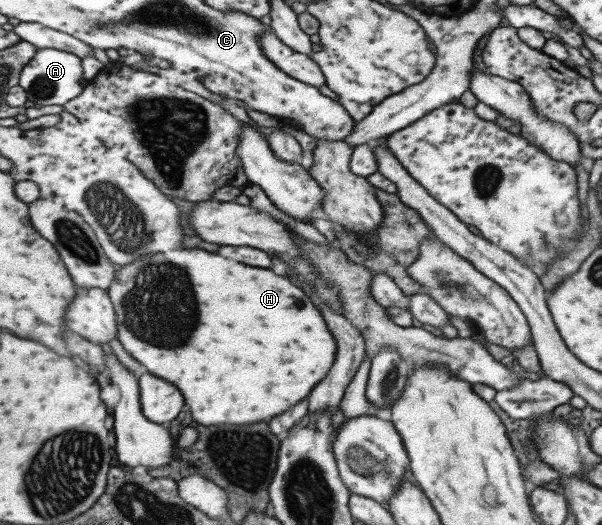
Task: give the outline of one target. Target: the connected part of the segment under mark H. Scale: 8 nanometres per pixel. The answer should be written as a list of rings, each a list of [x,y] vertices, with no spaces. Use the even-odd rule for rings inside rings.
[[[181,249],[181,251],[173,251],[173,253],[171,251],[157,252],[155,257],[141,257],[141,259],[135,259],[133,263],[119,266],[106,292],[113,304],[113,310],[115,310],[115,330],[117,330],[115,338],[122,348],[135,361],[143,365],[147,372],[175,385],[181,391],[183,401],[189,405],[193,419],[201,425],[219,425],[219,423],[249,425],[249,423],[267,421],[271,417],[285,413],[287,409],[291,409],[291,405],[299,403],[301,399],[305,399],[309,395],[309,391],[325,377],[325,373],[331,367],[333,357],[335,357],[333,334],[327,329],[325,320],[311,303],[309,296],[291,283],[289,278],[271,269],[251,267],[239,262],[233,263],[233,261],[227,261],[219,255],[215,255],[215,253],[207,253],[201,249]]]

